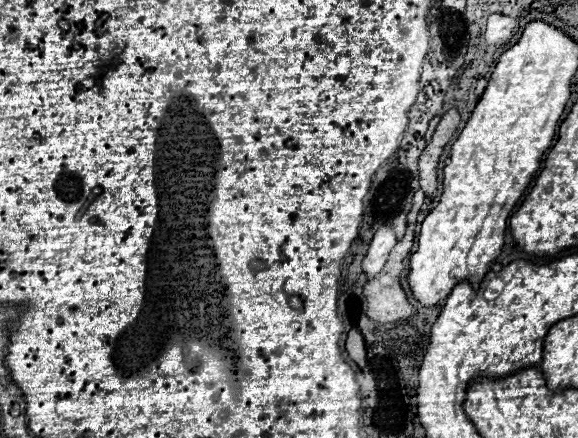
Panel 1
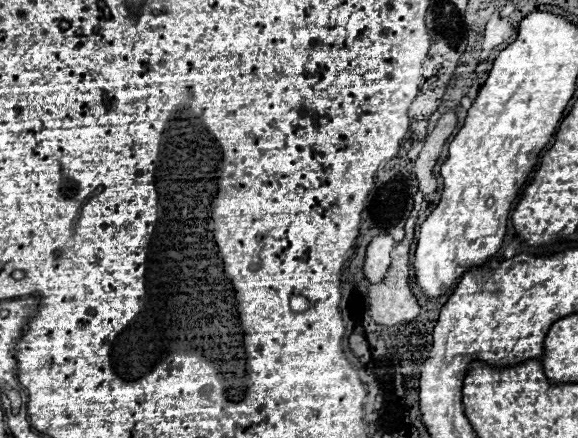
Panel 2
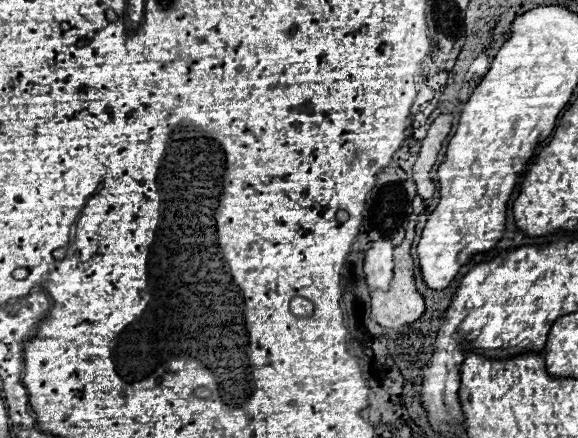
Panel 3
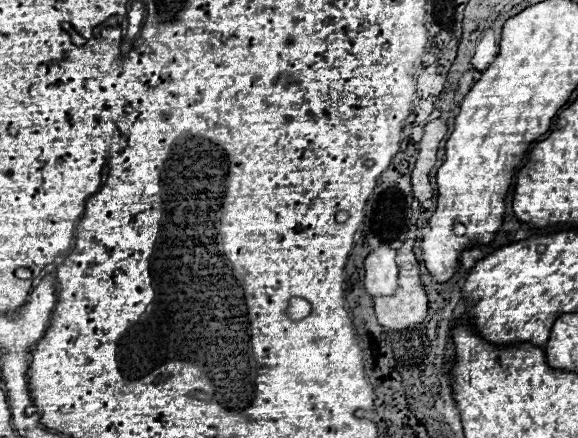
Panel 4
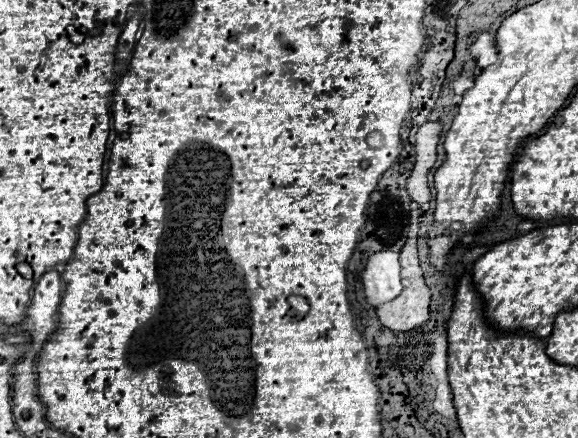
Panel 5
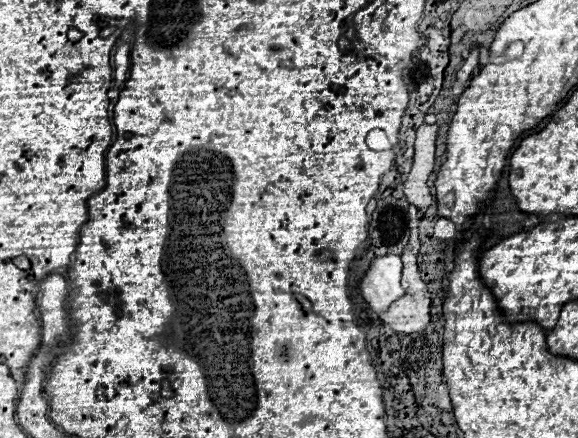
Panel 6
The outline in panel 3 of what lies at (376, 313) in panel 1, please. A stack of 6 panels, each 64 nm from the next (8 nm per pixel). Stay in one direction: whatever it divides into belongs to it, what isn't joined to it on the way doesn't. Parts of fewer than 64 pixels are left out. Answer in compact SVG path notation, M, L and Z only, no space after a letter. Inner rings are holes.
M416 196L414 198L414 214L410 216L410 222L406 226L406 238L402 244L398 244L394 248L394 276L392 276L392 282L390 282L390 288L384 292L384 290L372 290L370 296L372 296L372 318L384 326L384 328L400 328L400 326L406 326L406 324L412 324L416 322L422 314L424 314L424 300L422 296L418 294L416 290L416 284L414 284L414 260L410 256L410 246L412 246L412 240L414 240L414 224L416 224L416 216L424 210L422 206L422 198Z

